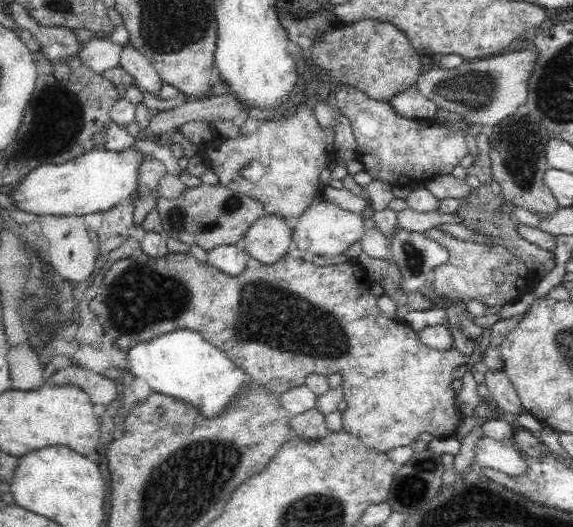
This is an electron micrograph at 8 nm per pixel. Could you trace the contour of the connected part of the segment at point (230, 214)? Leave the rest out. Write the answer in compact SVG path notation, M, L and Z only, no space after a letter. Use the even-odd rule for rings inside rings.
M219 183L187 187L179 197L173 199L160 196L156 206L164 227L161 234L165 239L175 237L187 245L198 243L205 251L211 251L217 245L241 242L251 224L267 214L257 200Z

